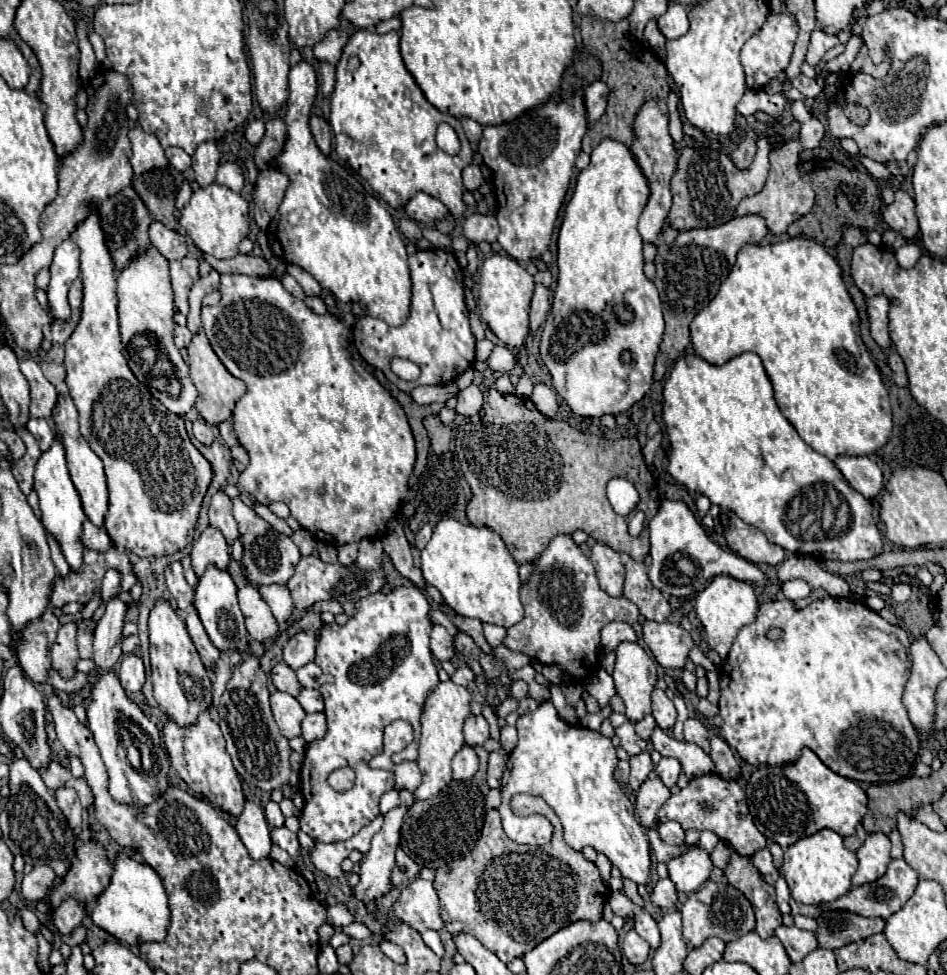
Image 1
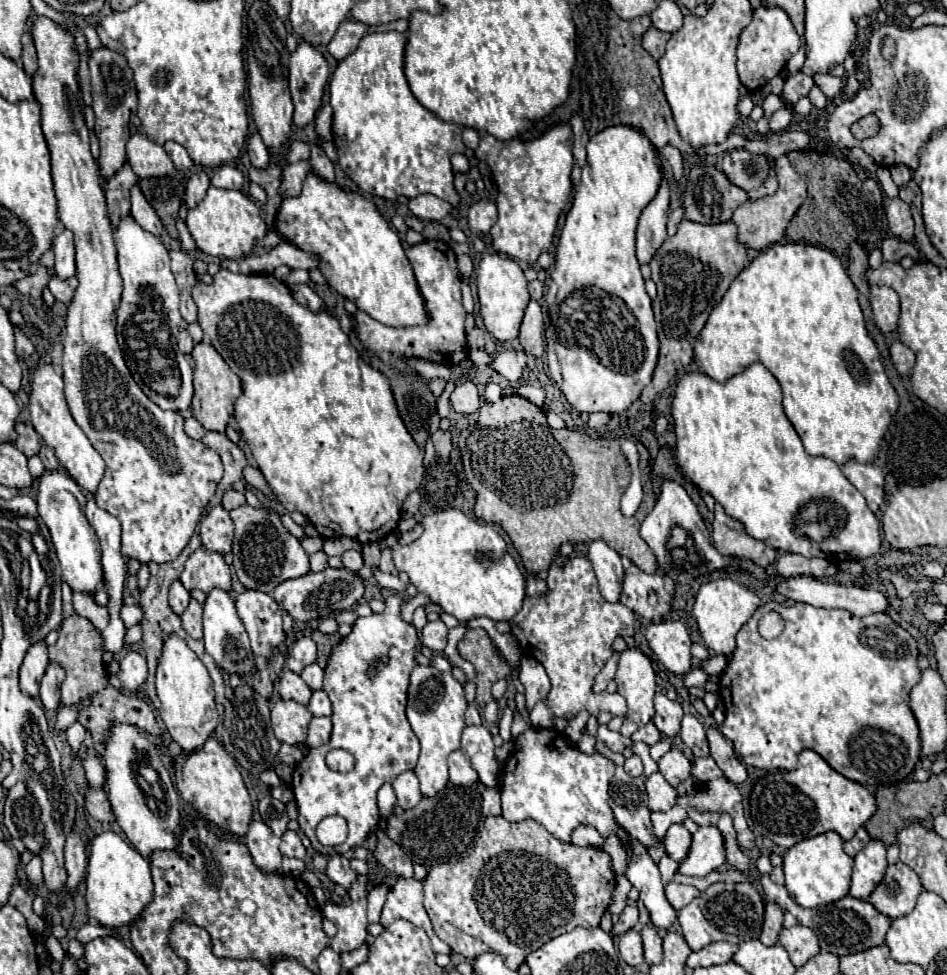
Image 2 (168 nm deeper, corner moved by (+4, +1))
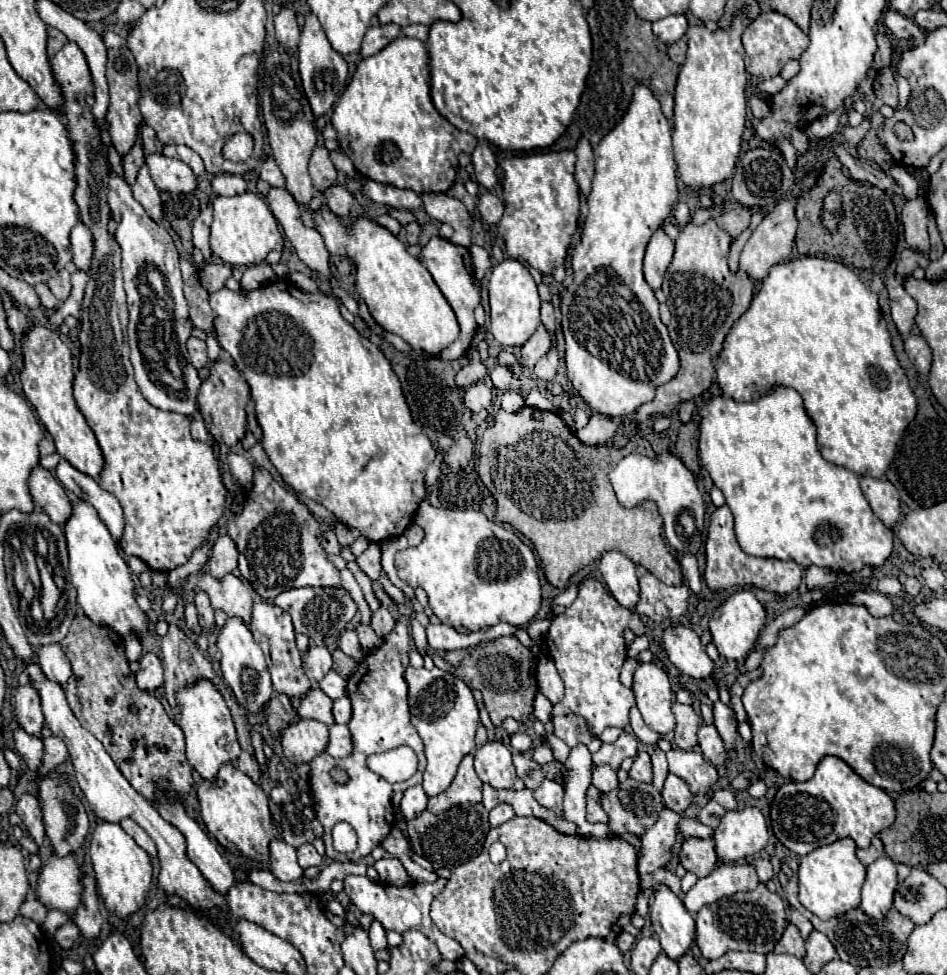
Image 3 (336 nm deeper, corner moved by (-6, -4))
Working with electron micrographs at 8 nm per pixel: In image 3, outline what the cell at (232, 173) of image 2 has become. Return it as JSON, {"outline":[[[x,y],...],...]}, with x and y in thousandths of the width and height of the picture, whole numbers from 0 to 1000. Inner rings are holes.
{"outline":[[[230,178],[224,185],[224,195],[228,201],[249,201],[260,197],[260,187],[249,178]]]}

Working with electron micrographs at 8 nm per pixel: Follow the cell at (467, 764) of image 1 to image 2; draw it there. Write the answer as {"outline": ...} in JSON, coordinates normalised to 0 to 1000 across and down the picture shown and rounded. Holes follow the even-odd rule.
{"outline":[[[479,770],[473,776],[473,789],[475,789],[475,803],[494,807],[505,801],[505,793],[496,789],[496,781],[492,781],[492,774],[488,770]]]}

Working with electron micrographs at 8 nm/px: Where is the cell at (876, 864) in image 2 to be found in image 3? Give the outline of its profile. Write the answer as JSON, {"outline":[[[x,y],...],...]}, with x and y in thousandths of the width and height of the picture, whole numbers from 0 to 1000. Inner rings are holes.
{"outline":[[[938,878],[921,884],[914,896],[914,905],[910,911],[908,933],[919,942],[933,942],[942,931],[944,915],[946,915],[946,888]]]}

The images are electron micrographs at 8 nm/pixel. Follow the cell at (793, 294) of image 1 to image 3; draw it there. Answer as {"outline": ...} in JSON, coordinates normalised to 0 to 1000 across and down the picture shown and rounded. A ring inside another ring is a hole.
{"outline":[[[847,263],[843,267],[836,269],[826,269],[815,273],[813,281],[807,285],[807,289],[803,291],[800,302],[796,304],[792,316],[788,318],[788,322],[775,332],[775,336],[771,338],[767,351],[765,351],[765,359],[760,361],[760,365],[754,369],[756,375],[756,384],[758,384],[758,394],[765,402],[765,406],[777,410],[777,412],[796,412],[798,408],[815,402],[819,396],[832,396],[838,398],[847,408],[849,408],[849,416],[853,427],[860,431],[862,441],[864,441],[864,459],[868,464],[868,468],[885,478],[891,478],[908,488],[917,486],[921,490],[933,490],[936,482],[940,480],[940,474],[944,472],[946,466],[946,457],[955,445],[955,441],[959,439],[959,435],[967,429],[967,406],[959,394],[959,388],[950,375],[950,371],[946,369],[944,357],[942,357],[942,347],[938,336],[931,330],[931,322],[929,322],[929,314],[927,314],[927,302],[923,302],[898,275],[893,275],[891,271],[883,269],[883,267],[874,267],[874,265],[862,265],[862,263]]]}

